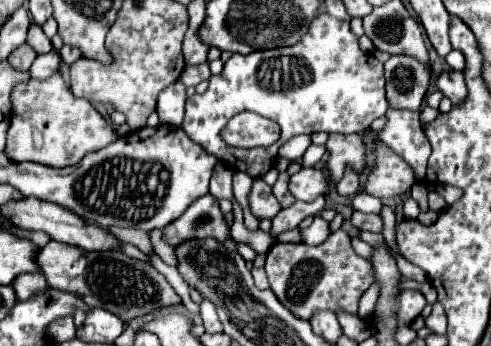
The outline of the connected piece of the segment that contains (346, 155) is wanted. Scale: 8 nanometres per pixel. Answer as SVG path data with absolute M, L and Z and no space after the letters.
M329 134L329 140L325 146L331 154L327 170L329 170L329 176L335 184L343 178L343 170L347 164L351 164L357 172L363 170L365 148L361 142L361 134L351 134L351 136Z

